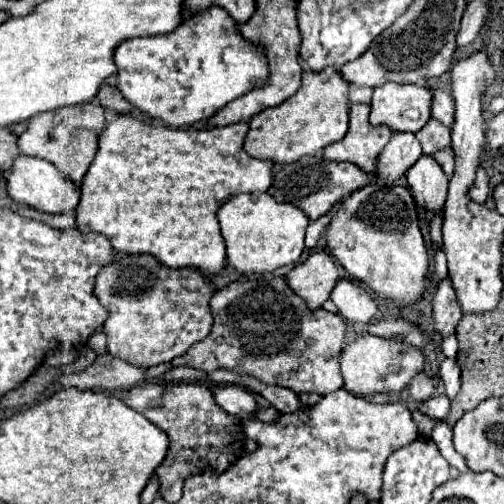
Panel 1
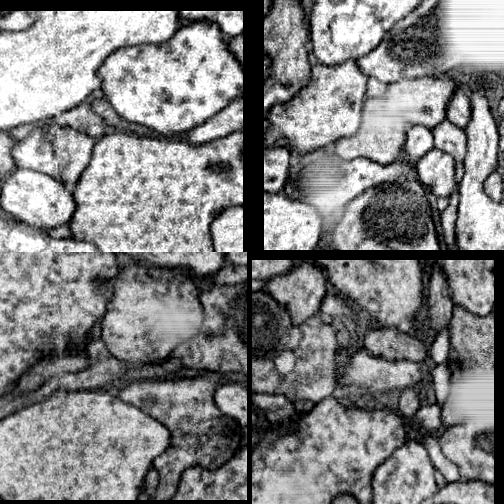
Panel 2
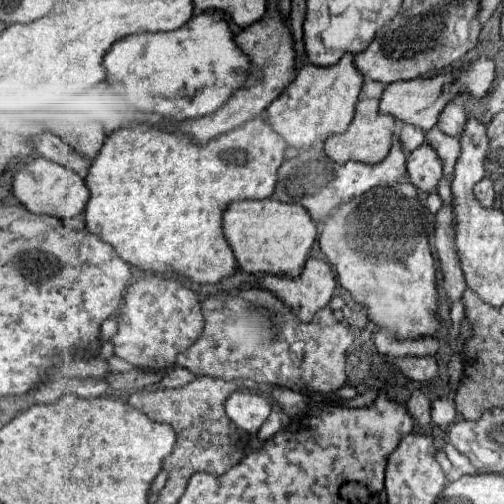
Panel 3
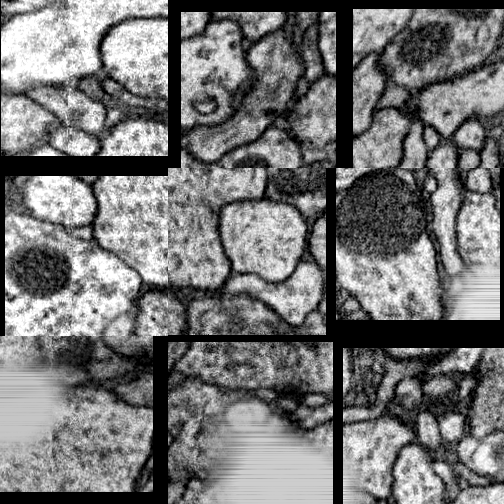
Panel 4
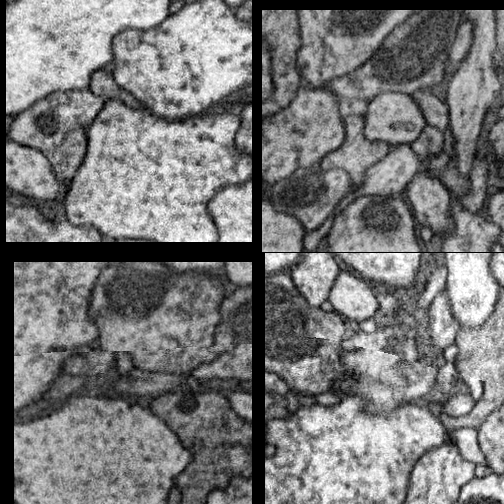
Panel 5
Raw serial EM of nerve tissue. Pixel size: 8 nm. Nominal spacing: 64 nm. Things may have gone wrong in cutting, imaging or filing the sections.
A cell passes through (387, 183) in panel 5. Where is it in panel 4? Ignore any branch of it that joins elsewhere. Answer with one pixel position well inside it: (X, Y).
(433, 139)

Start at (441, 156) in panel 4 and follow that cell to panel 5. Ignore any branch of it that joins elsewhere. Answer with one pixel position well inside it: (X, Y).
(431, 201)

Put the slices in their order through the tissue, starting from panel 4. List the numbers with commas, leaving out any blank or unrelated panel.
4, 3, 2, 1, 5

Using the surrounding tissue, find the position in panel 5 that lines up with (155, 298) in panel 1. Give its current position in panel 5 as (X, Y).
(157, 308)

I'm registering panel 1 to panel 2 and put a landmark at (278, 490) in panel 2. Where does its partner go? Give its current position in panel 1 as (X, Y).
(289, 482)

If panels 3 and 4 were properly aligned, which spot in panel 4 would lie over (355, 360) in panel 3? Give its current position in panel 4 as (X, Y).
(361, 371)

